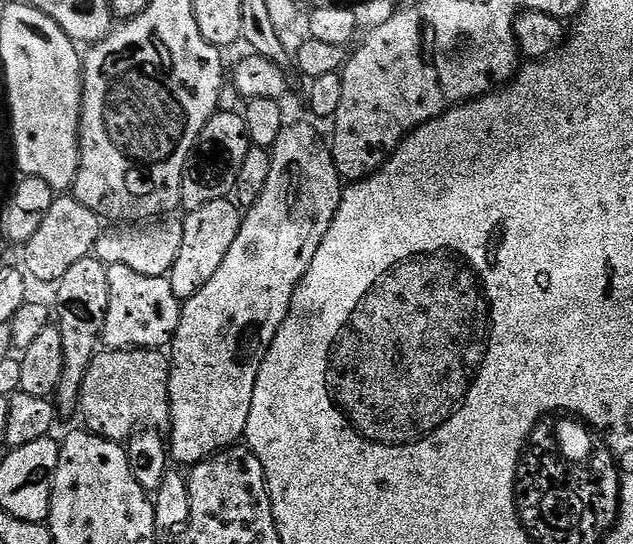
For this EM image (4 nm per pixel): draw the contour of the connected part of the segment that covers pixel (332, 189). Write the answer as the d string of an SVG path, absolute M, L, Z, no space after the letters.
M295 123L284 126L281 137L277 137L274 148L271 151L271 168L269 169L269 185L265 185L261 197L243 215L243 224L237 233L237 241L233 241L229 253L225 253L225 261L221 261L217 273L194 297L182 304L179 312L179 324L177 333L169 344L169 358L171 361L171 376L169 377L169 397L171 398L171 421L169 424L169 455L172 460L186 465L194 465L210 455L216 455L224 451L226 447L236 446L247 434L247 422L249 421L249 405L253 405L253 389L257 381L257 373L265 361L265 353L271 347L273 337L281 329L285 317L291 308L293 293L299 288L299 282L305 277L309 265L313 265L313 257L317 257L317 249L321 249L321 241L325 241L325 233L329 233L329 225L333 225L333 217L339 208L339 202L343 196L344 180L339 178L335 162L331 156L331 148L313 128L307 123Z

